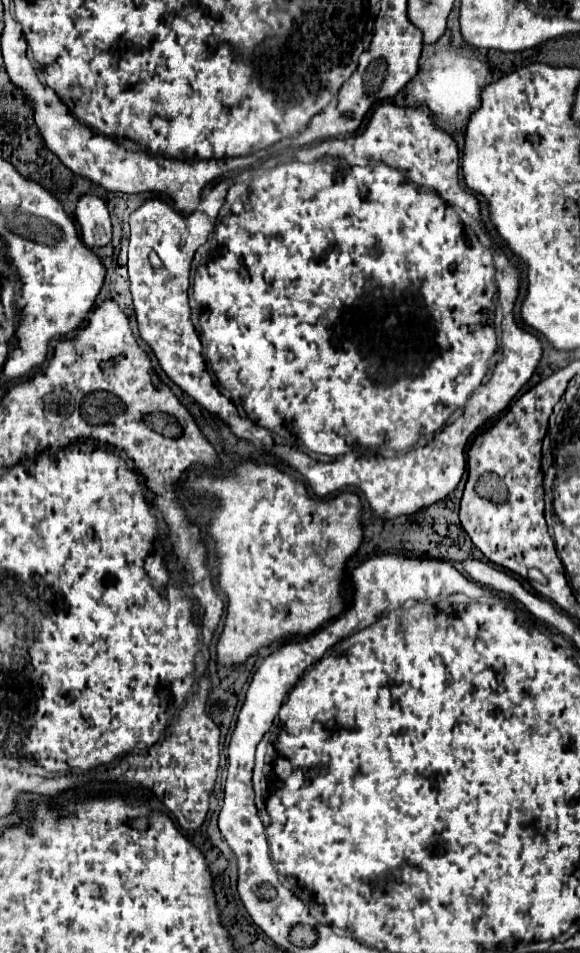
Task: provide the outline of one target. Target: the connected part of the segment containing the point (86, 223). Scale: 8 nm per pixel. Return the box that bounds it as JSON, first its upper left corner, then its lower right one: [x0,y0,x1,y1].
[76,196,112,246]

